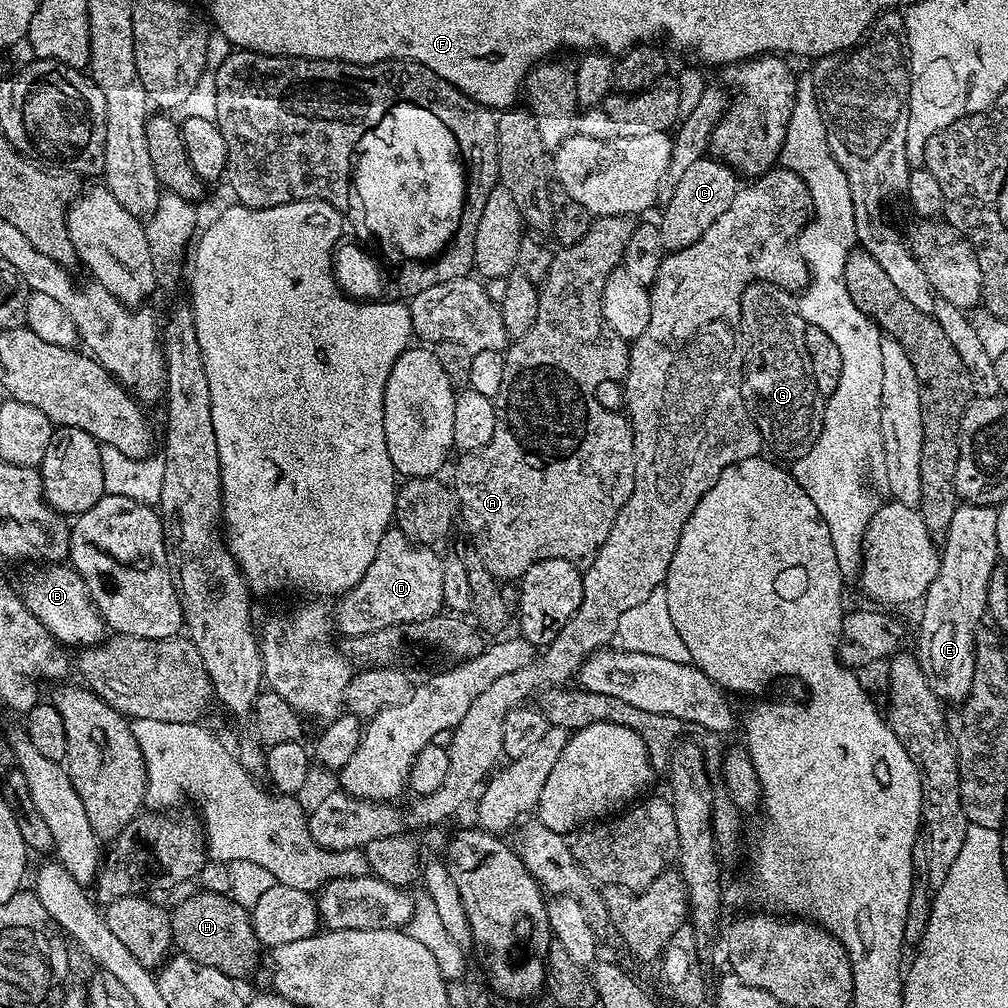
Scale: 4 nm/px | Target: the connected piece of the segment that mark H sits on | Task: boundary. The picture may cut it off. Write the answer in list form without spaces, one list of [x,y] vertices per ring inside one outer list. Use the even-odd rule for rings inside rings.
[[[196,890],[193,896],[180,900],[170,912],[172,918],[172,943],[183,955],[202,962],[202,966],[214,966],[222,974],[233,978],[248,976],[260,960],[262,945],[255,936],[249,909],[223,892]]]

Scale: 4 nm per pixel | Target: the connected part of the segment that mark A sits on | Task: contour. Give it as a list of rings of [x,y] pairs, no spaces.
[[[597,216],[591,221],[582,234],[582,238],[577,244],[569,244],[561,247],[555,253],[550,262],[548,277],[539,285],[538,291],[538,318],[534,318],[534,326],[522,338],[512,340],[506,351],[503,353],[504,365],[502,366],[502,384],[494,397],[496,406],[496,417],[494,418],[494,438],[486,442],[473,452],[465,452],[459,457],[456,469],[452,472],[450,487],[454,493],[454,499],[458,505],[459,519],[464,519],[464,528],[468,531],[468,536],[472,539],[472,544],[476,547],[476,552],[480,555],[479,563],[490,574],[494,574],[501,582],[516,582],[521,576],[534,566],[534,562],[542,562],[546,558],[566,558],[566,562],[577,566],[587,566],[591,564],[602,542],[610,534],[622,506],[630,498],[634,490],[636,481],[636,451],[632,441],[632,425],[628,423],[628,417],[623,411],[611,412],[606,405],[600,404],[596,397],[596,387],[604,384],[607,380],[623,381],[628,373],[628,349],[629,341],[623,340],[606,322],[602,314],[602,290],[606,286],[606,278],[610,276],[614,269],[621,267],[626,250],[626,242],[630,242],[630,234],[634,227],[634,220],[631,216]]]

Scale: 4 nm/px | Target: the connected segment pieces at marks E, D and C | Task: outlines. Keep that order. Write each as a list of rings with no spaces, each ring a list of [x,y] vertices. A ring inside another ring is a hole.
[[[965,503],[956,507],[954,518],[950,518],[948,533],[942,541],[940,569],[934,582],[930,582],[926,590],[922,601],[924,609],[920,612],[920,669],[924,671],[926,682],[936,699],[945,705],[963,704],[964,699],[970,694],[972,683],[976,681],[976,633],[981,627],[980,619],[985,619],[988,610],[988,583],[999,555],[996,508],[986,504]]]
[[[395,526],[389,527],[388,533],[382,538],[382,542],[378,542],[378,554],[374,554],[374,562],[370,562],[370,570],[366,570],[366,574],[362,574],[360,581],[350,591],[345,592],[343,596],[339,597],[337,604],[340,605],[335,605],[334,624],[338,632],[340,632],[339,635],[341,637],[347,637],[370,634],[371,631],[381,630],[382,627],[398,626],[402,623],[414,623],[420,619],[425,619],[427,616],[434,616],[439,613],[444,603],[444,599],[442,598],[442,570],[444,569],[444,565],[441,557],[439,555],[436,557],[432,552],[435,551],[431,547],[421,546],[413,542],[410,538],[406,538],[406,534],[402,534],[399,528]]]
[[[705,158],[694,162],[671,185],[672,197],[664,208],[664,213],[658,219],[660,237],[668,252],[677,252],[702,238],[706,229],[713,224],[714,218],[719,218],[734,202],[734,194],[738,190],[737,173],[728,165],[715,158]]]

